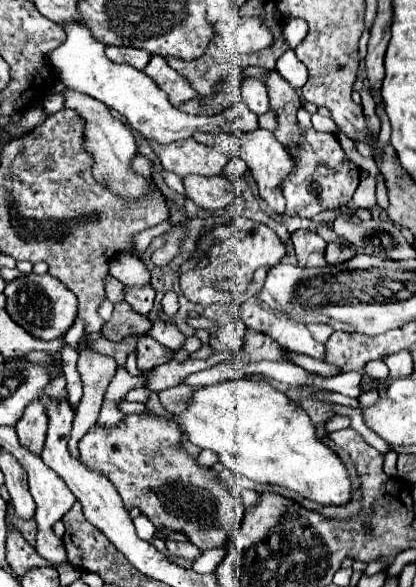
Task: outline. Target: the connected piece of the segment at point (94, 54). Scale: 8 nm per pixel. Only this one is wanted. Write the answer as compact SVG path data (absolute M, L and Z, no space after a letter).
M68 23L64 27L64 31L66 31L66 41L60 47L56 47L54 51L50 51L50 55L48 55L50 63L56 69L60 69L62 83L70 89L82 91L82 93L102 101L110 109L118 111L120 115L124 115L128 119L130 127L140 131L146 139L154 139L158 143L172 143L178 139L192 137L196 131L202 131L202 133L236 133L236 131L248 133L248 131L258 129L258 119L246 107L244 101L238 101L234 107L228 107L222 113L212 115L212 117L182 113L180 109L176 109L170 103L168 95L164 95L164 91L144 71L138 71L130 65L112 63L104 55L104 45L92 37L88 27L80 27L78 23Z

